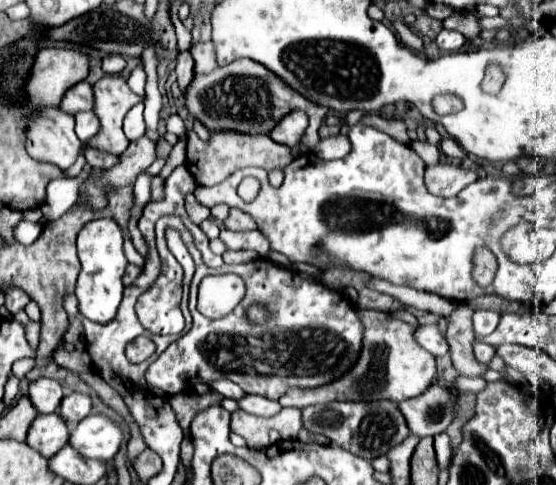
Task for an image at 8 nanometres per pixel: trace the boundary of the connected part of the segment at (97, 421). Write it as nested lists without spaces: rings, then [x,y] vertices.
[[[88,415],[70,433],[68,445],[86,459],[112,461],[122,441],[122,429],[102,415]]]

